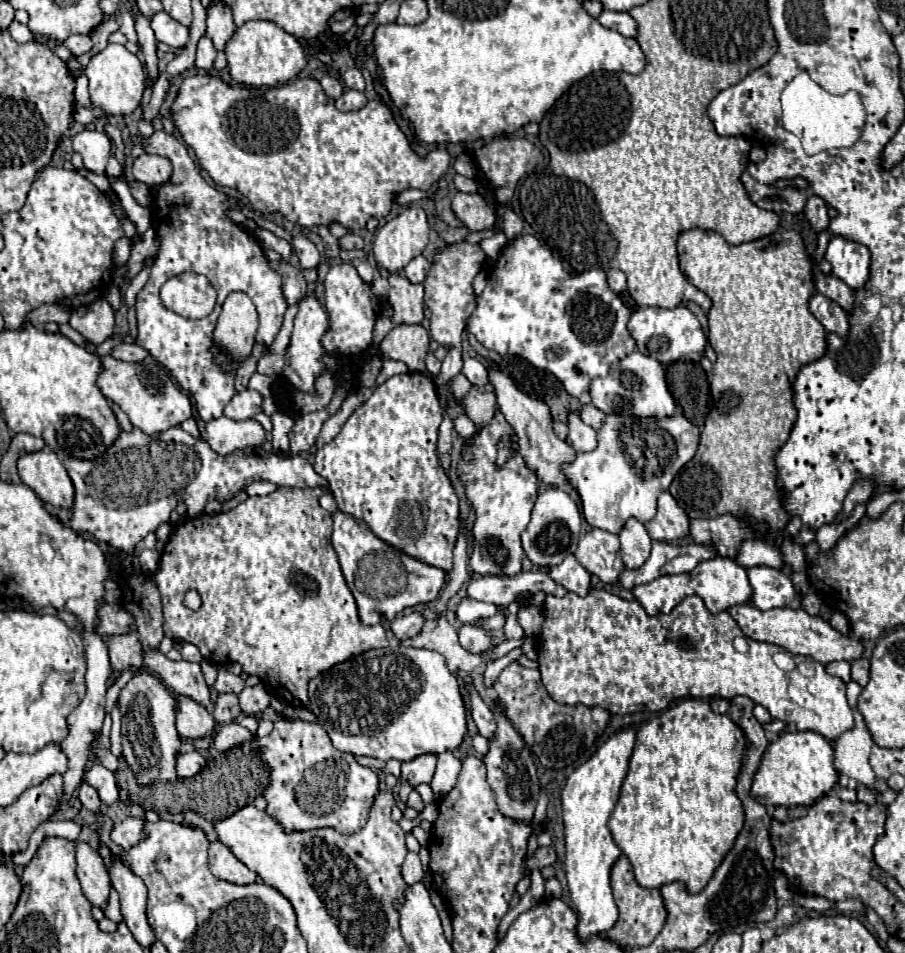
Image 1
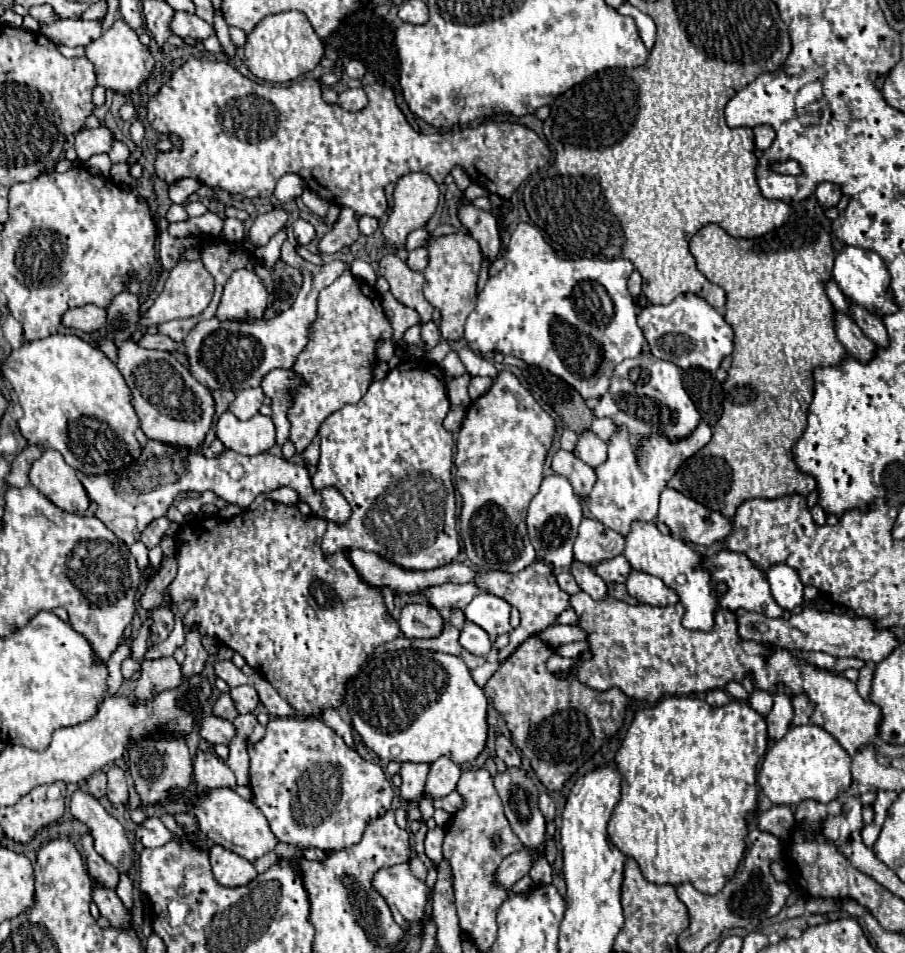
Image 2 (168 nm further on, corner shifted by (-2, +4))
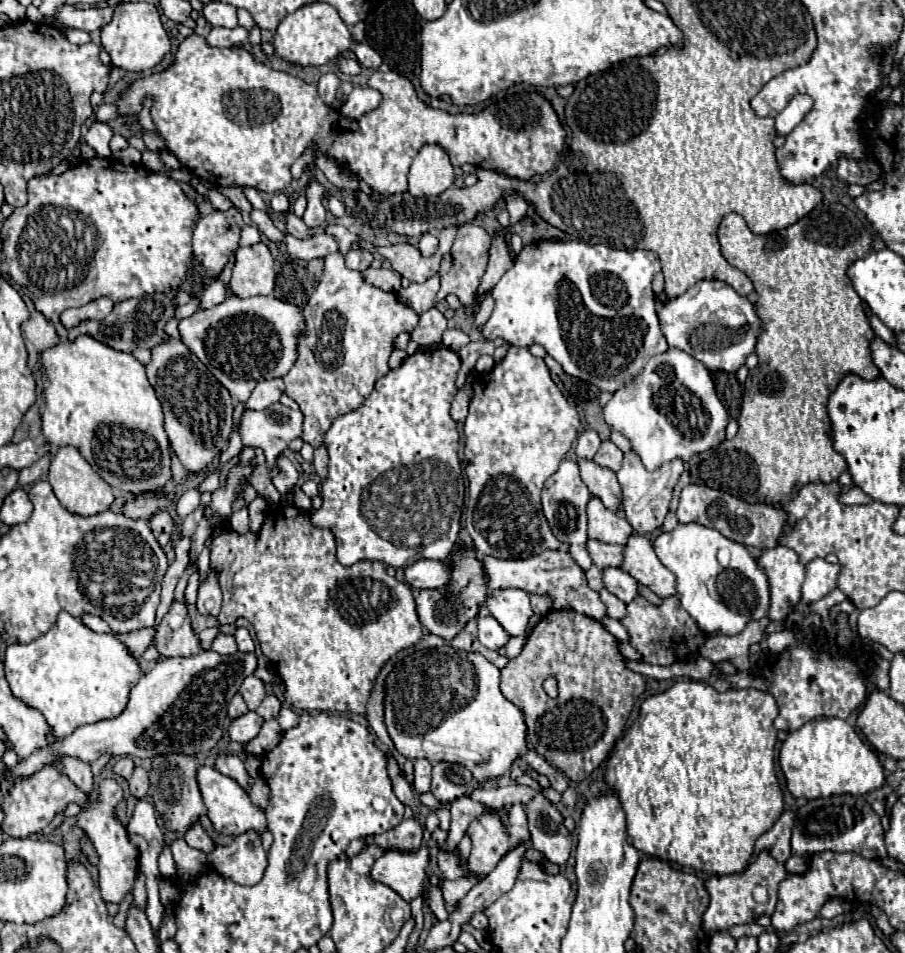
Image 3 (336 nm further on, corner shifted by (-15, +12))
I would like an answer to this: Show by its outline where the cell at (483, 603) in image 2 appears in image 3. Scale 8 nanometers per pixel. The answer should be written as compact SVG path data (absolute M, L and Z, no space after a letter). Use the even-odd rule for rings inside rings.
M493 590L489 592L485 606L511 636L525 636L529 618L533 616L525 590Z

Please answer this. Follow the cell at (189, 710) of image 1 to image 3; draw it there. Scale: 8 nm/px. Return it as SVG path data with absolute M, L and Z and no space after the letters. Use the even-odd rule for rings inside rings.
M247 712L247 714L243 714L243 716L239 716L237 720L231 722L231 726L229 726L229 736L231 736L231 740L235 740L235 742L247 744L249 740L253 740L253 738L259 734L263 722L265 722L265 720L263 720L257 712Z

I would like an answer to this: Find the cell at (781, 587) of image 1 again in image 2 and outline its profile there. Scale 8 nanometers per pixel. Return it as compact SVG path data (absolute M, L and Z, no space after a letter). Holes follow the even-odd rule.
M774 564L774 566L764 570L764 576L770 584L772 598L776 600L776 604L780 608L792 610L798 604L802 604L804 586L802 586L794 568L790 568L786 564Z

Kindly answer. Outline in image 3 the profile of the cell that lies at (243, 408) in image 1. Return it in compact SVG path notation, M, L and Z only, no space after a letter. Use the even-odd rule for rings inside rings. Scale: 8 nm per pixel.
M273 378L273 380L259 382L257 388L253 390L251 398L245 402L245 406L251 408L251 410L265 410L271 404L279 402L283 390L285 390L285 386L283 386L283 380L281 378Z

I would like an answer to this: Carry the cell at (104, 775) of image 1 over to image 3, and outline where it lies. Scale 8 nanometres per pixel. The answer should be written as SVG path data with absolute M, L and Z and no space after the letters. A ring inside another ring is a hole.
M137 766L135 772L133 772L133 776L129 778L129 790L131 790L131 794L137 796L137 798L145 798L145 796L147 796L149 776L147 776L147 772L145 772L141 766Z

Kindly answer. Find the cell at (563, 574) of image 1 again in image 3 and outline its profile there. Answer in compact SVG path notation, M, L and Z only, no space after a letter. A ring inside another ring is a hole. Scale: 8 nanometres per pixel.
M619 568L603 570L603 582L605 582L605 588L625 604L629 604L633 598L639 596L637 580L631 578L629 574L623 574Z

